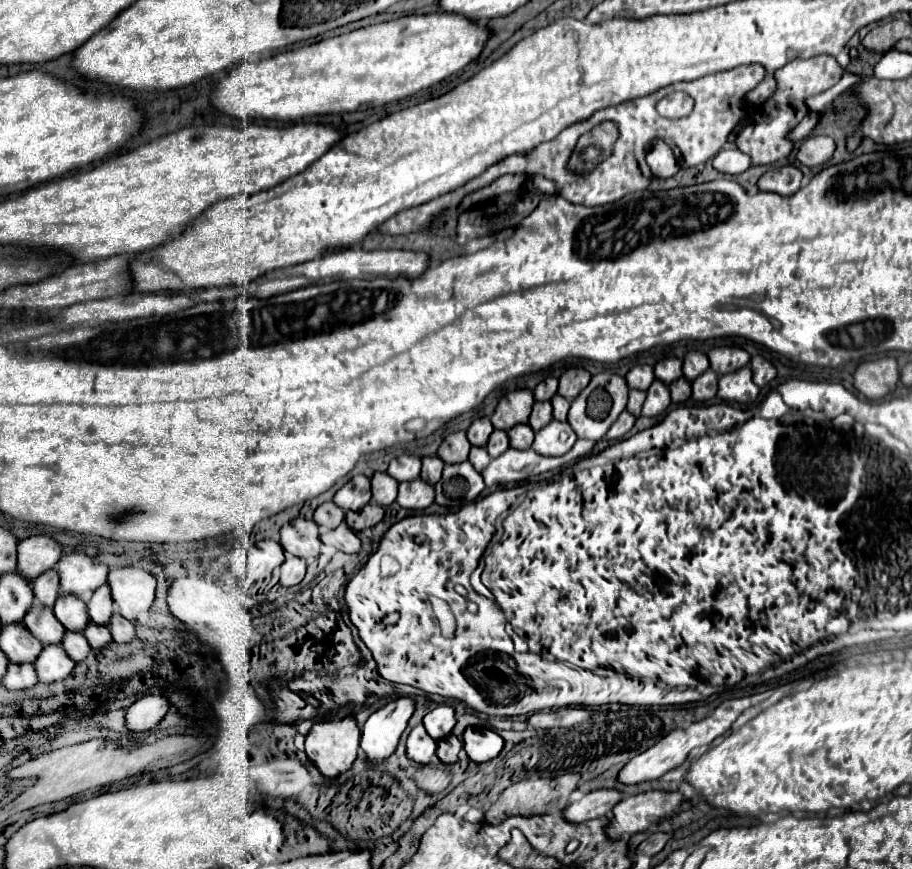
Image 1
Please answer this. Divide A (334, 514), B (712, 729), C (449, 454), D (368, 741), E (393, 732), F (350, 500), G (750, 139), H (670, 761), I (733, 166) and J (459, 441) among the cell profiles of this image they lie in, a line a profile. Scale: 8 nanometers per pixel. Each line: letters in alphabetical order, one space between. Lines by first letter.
A
B H
C J
D E
F
G
I

